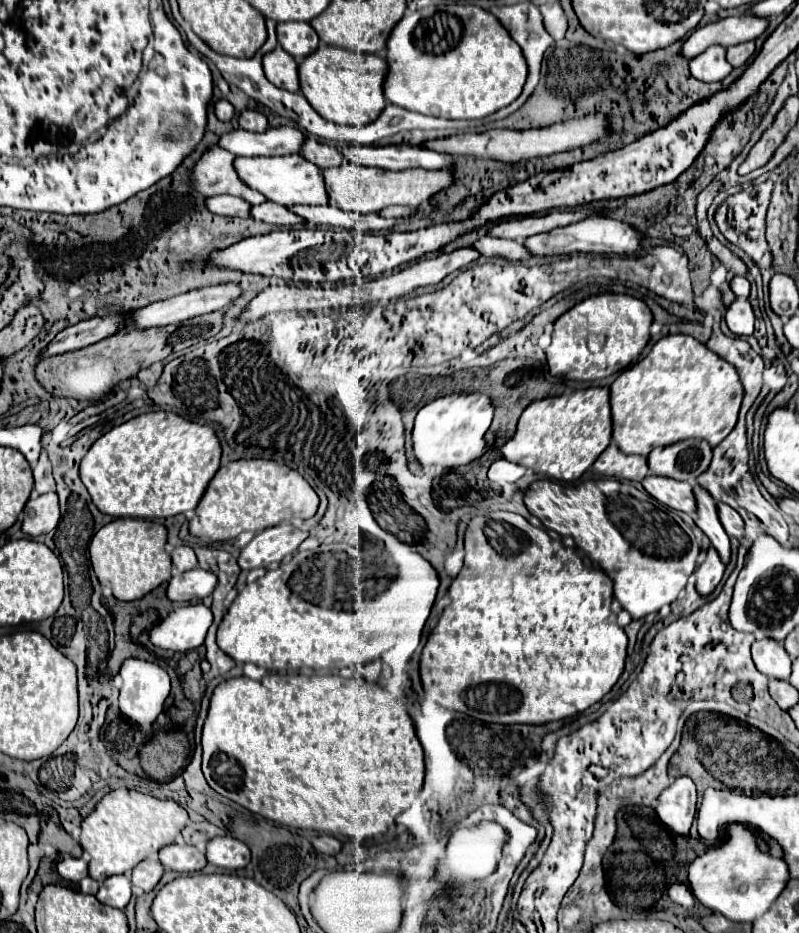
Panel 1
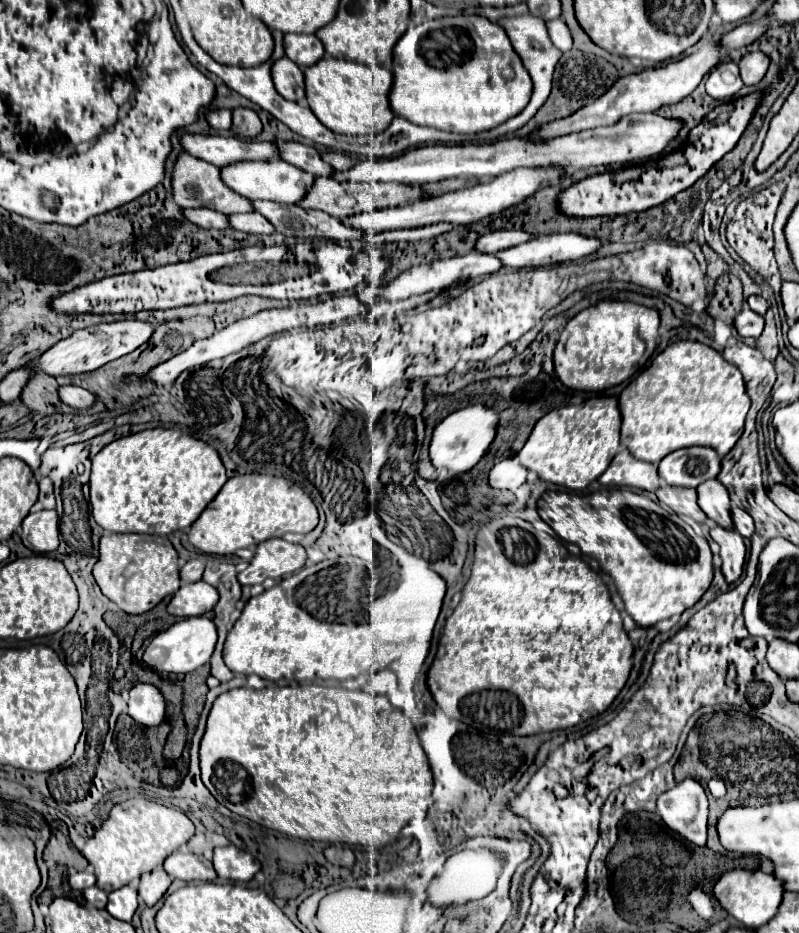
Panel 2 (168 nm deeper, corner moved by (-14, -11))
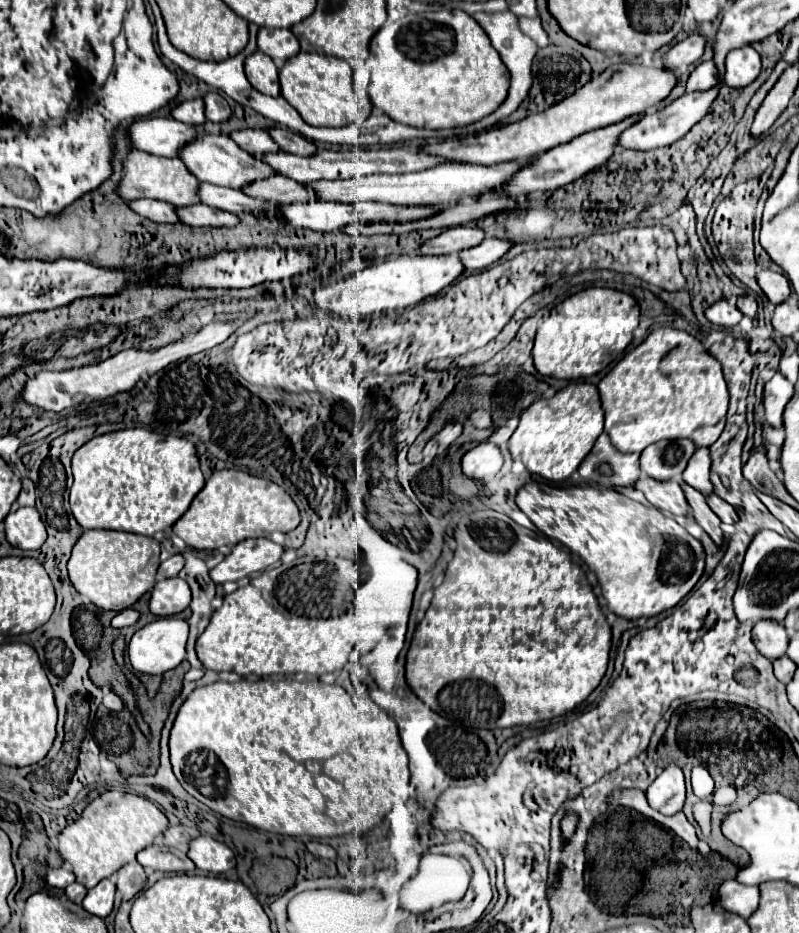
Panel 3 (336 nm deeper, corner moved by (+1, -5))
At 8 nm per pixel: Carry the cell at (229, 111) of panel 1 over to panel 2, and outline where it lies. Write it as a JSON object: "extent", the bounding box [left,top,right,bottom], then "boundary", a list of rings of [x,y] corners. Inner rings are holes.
{"extent":[206,110,232,130],"boundary":[[[212,110],[206,114],[206,120],[214,130],[230,130],[232,126],[230,110]]]}

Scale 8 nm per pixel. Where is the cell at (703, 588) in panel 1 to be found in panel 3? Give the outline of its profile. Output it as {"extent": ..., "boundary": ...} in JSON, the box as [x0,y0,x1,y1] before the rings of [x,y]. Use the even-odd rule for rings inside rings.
{"extent":[681,482,723,546],"boundary":[[[681,482],[683,490],[685,490],[685,496],[687,496],[687,502],[691,506],[691,512],[693,512],[693,518],[695,522],[711,536],[711,540],[715,542],[715,546],[721,546],[723,544],[723,530],[721,530],[721,520],[717,518],[717,514],[709,508],[705,496],[701,496],[697,490],[691,490],[691,486],[685,486]]]}

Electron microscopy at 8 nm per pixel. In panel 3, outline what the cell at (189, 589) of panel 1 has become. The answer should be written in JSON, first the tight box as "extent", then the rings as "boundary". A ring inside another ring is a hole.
{"extent":[149,576,191,616],"boundary":[[[179,576],[169,580],[159,580],[153,588],[149,608],[157,616],[173,616],[183,612],[191,604],[191,590]]]}

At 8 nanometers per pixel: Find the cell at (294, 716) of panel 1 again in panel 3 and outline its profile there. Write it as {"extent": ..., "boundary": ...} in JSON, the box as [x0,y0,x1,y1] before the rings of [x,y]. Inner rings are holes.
{"extent":[169,680,409,838],"boundary":[[[241,680],[241,682],[213,682],[209,686],[201,686],[189,694],[189,698],[183,702],[175,726],[171,730],[169,738],[169,750],[171,750],[171,764],[177,780],[181,786],[195,796],[199,802],[209,806],[211,810],[219,812],[221,816],[227,816],[231,820],[245,822],[249,826],[255,826],[259,830],[287,834],[287,836],[315,836],[315,838],[329,838],[329,836],[345,836],[345,834],[363,834],[371,828],[375,828],[383,816],[391,810],[393,800],[397,796],[405,796],[409,792],[409,764],[407,764],[407,752],[403,750],[403,744],[399,740],[397,724],[393,722],[393,732],[383,738],[383,752],[363,752],[361,750],[361,738],[359,738],[359,712],[347,694],[343,686],[331,686],[323,682],[295,682],[295,680]]]}

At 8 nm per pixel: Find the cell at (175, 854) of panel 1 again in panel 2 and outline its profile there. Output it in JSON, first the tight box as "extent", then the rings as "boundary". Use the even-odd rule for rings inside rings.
{"extent":[162,852,216,880],"boundary":[[[172,852],[162,868],[168,872],[170,878],[178,878],[178,880],[216,880],[216,872],[212,868],[212,864],[206,864],[202,858],[198,858],[196,854],[190,852]]]}

